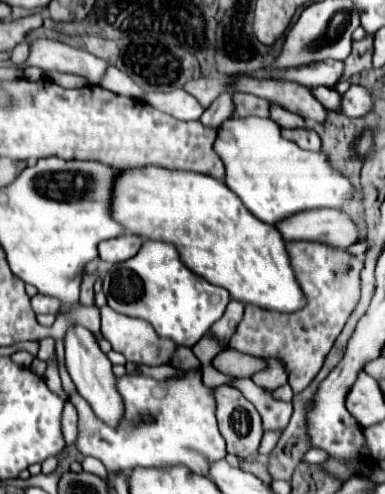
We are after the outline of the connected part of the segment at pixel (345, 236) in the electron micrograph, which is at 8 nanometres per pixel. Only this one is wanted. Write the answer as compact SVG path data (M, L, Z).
M321 208L291 216L277 230L285 240L317 240L337 248L349 248L353 244L353 224L353 218L345 212Z

